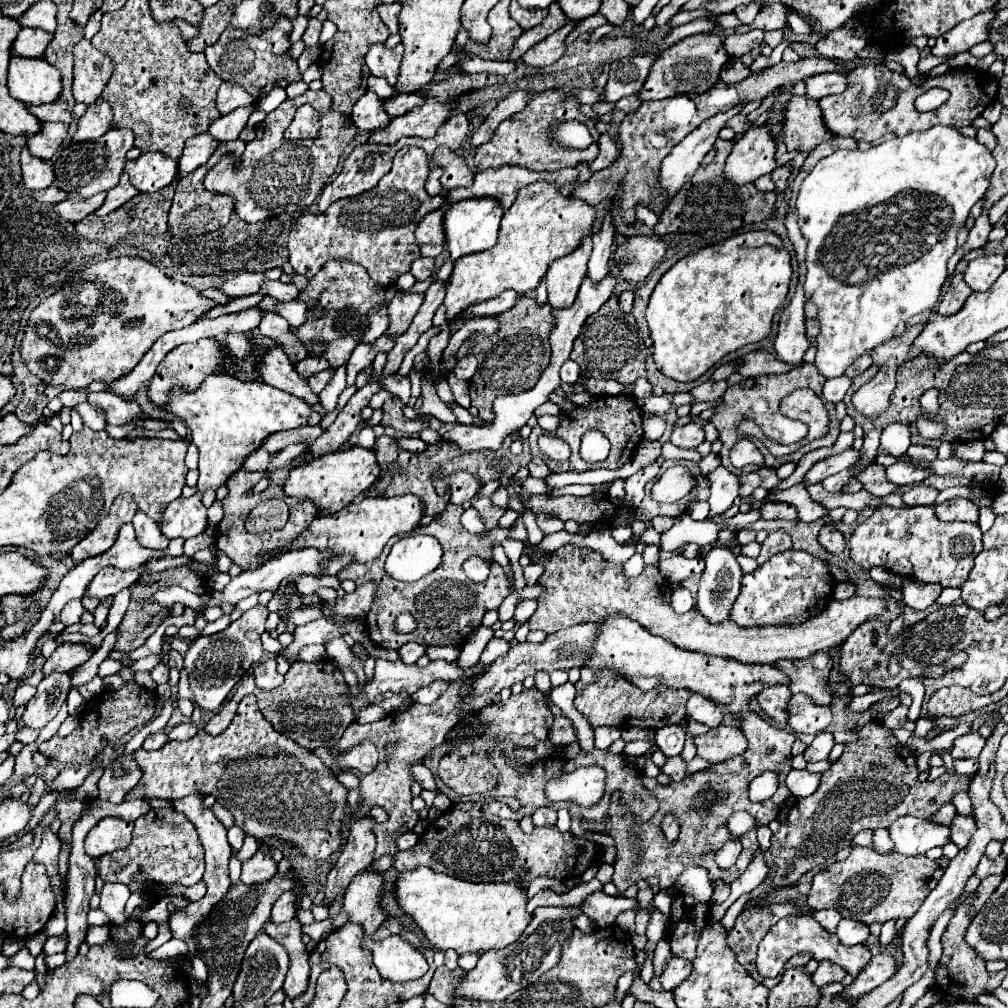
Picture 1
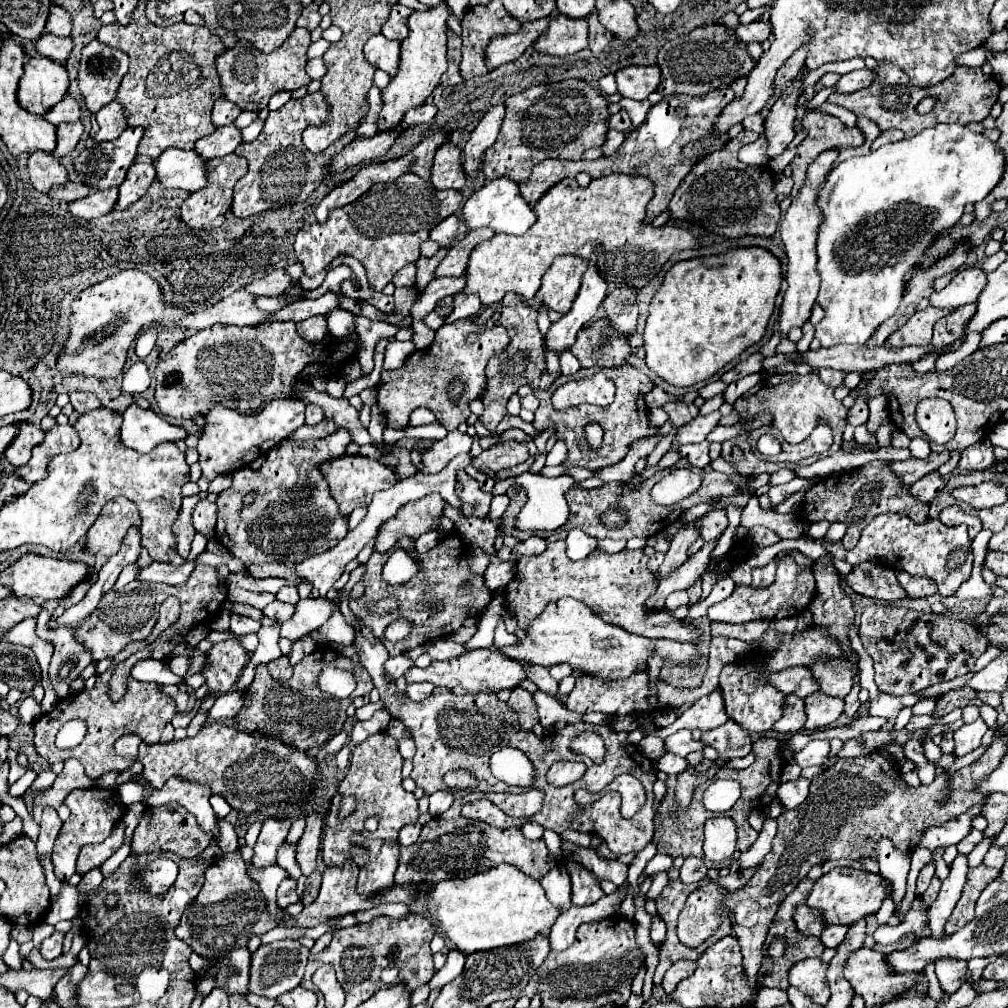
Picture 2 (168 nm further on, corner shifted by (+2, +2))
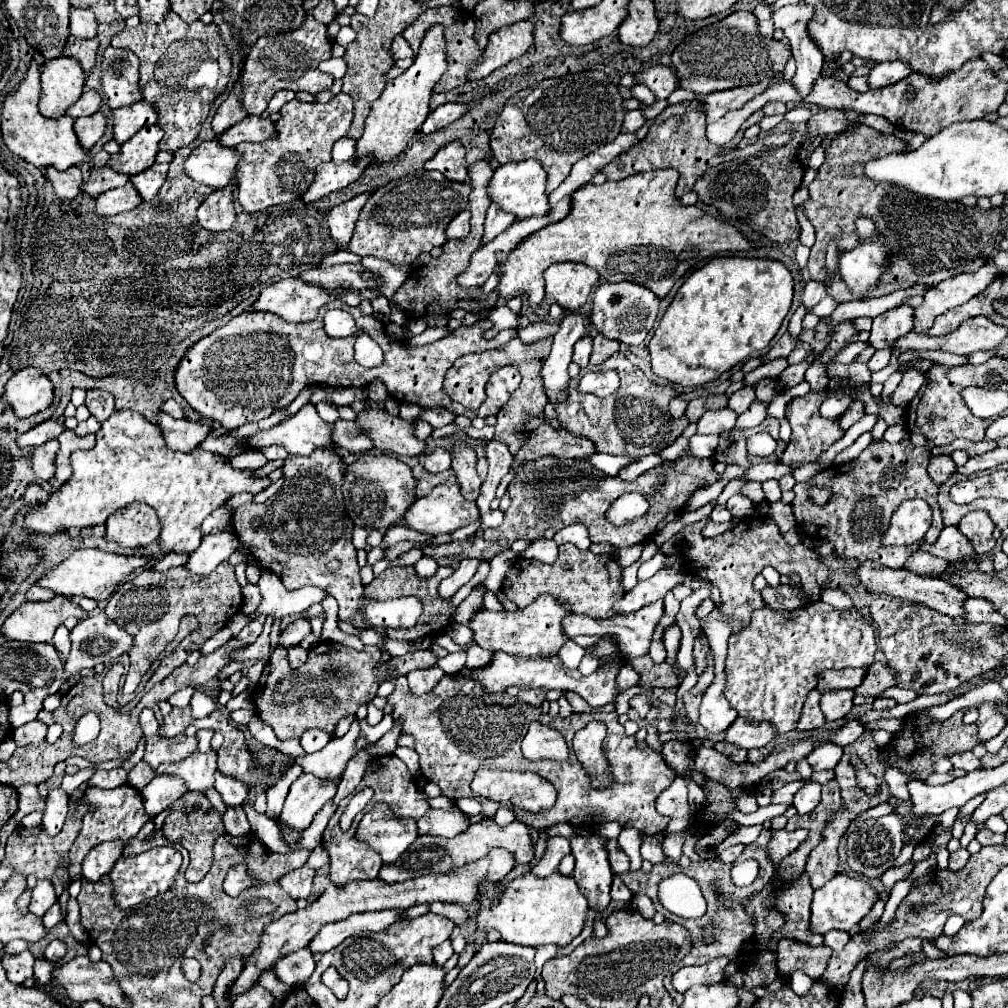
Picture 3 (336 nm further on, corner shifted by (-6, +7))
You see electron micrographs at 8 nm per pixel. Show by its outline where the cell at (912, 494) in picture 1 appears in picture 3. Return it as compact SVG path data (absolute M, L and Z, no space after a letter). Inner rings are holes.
M937 456L937 458L933 458L931 462L929 462L929 466L927 466L927 472L929 472L929 476L931 476L931 480L935 482L935 484L945 484L945 480L953 474L957 470L957 466L955 466L955 462L951 460L951 456Z

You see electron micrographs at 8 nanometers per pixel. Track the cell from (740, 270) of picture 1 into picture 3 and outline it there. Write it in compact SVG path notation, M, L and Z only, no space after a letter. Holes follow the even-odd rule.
M741 256L711 258L683 282L649 340L653 372L681 386L699 386L719 378L749 354L769 346L791 300L793 278L783 262Z

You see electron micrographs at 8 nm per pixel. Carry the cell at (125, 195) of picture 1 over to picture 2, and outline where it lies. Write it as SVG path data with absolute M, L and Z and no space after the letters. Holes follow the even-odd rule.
M133 163L127 171L127 177L123 181L123 185L119 187L119 201L115 209L127 209L131 203L139 201L145 191L149 189L149 185L155 179L155 169L153 165L145 165L145 163Z

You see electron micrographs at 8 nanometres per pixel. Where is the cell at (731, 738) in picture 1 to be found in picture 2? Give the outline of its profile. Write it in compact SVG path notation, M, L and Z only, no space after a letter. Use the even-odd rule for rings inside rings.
M727 721L725 725L707 731L701 735L701 741L713 749L717 749L717 753L721 757L745 757L751 751L751 735L749 731L741 729L741 725L737 725L735 721Z

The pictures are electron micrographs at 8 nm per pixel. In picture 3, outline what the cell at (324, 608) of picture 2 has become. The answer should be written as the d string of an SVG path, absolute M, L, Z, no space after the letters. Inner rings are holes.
M297 618L295 622L291 622L283 632L281 632L281 640L279 644L283 648L291 648L291 646L297 646L305 636L311 634L311 626L309 626L309 620L305 618Z

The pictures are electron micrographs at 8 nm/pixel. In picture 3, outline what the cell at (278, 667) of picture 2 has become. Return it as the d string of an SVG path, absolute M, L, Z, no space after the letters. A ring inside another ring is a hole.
M293 646L293 648L289 648L289 656L287 658L289 658L291 668L299 668L307 660L307 650L303 650L301 646Z

